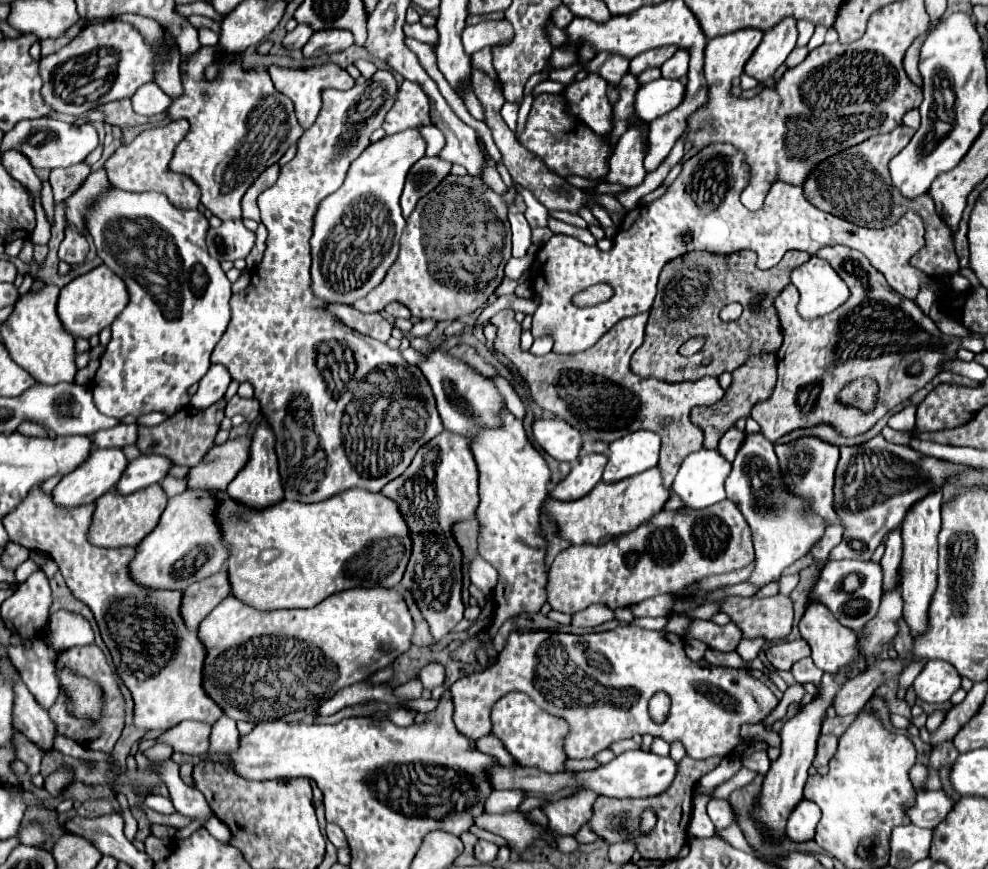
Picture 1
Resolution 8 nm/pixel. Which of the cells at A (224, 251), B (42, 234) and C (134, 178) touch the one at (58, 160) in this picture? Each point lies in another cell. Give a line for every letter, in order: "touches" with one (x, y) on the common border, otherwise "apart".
A: apart
B: apart
C: apart

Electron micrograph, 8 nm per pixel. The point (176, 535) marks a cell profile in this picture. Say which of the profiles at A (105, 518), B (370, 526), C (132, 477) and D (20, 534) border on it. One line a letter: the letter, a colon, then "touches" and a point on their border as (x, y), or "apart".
A: touches (156, 524)
B: touches (218, 530)
C: apart
D: touches (139, 585)

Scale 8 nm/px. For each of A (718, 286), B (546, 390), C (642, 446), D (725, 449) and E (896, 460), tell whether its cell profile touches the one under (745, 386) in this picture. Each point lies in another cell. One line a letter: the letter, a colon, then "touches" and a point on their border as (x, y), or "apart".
A: touches (752, 354)
B: touches (697, 425)
C: apart
D: touches (722, 435)
E: apart

